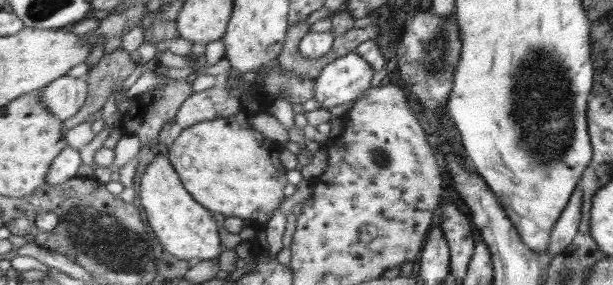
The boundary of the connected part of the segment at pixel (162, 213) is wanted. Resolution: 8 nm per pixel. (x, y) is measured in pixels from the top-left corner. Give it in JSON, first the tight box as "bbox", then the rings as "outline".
{"bbox":[136,156,224,262],"outline":[[[167,156],[155,157],[154,161],[144,169],[136,187],[140,195],[141,205],[147,214],[153,233],[161,240],[161,247],[177,259],[192,262],[205,259],[218,259],[224,253],[221,239],[217,233],[217,223],[209,208],[193,201],[191,193],[181,183],[180,177],[173,170]]]}

